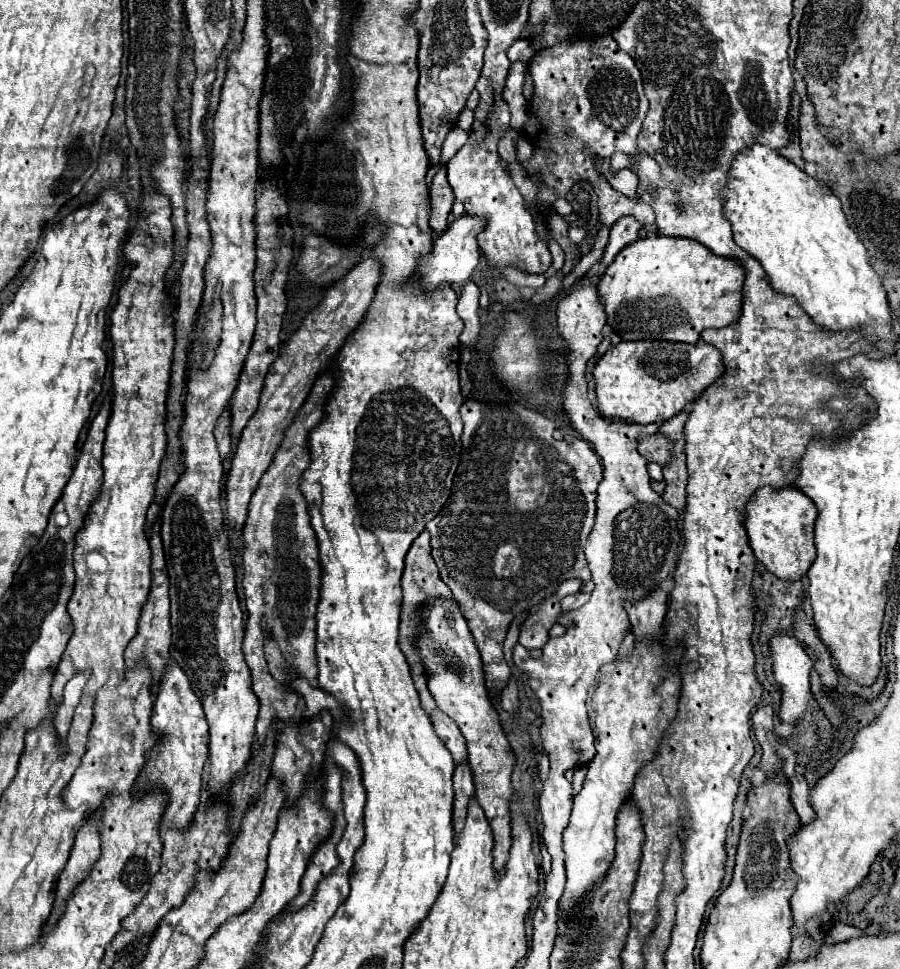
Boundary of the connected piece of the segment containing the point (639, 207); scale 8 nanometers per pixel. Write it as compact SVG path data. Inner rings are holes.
M635 204L635 210L633 210L635 214L635 218L643 224L643 226L649 226L649 224L653 224L653 212L651 212L651 208L647 206L647 204Z

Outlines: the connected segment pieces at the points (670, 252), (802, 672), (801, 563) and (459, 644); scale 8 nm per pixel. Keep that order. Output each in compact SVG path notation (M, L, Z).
M649 236L623 248L613 264L605 270L599 280L599 296L605 304L607 324L623 340L673 340L695 344L705 328L723 328L733 324L741 312L743 304L743 280L745 268L735 258L725 258L713 254L707 246L667 236Z
M777 634L771 640L771 650L773 650L773 664L775 664L775 678L781 682L783 688L783 700L781 700L781 724L775 728L777 736L789 736L795 732L795 722L797 718L803 718L807 710L807 702L811 698L811 688L809 688L809 672L813 668L813 660L805 654L803 646L787 634Z
M759 488L751 504L747 504L747 534L755 558L781 580L801 580L813 564L817 552L813 542L815 504L795 488L773 490Z
M435 600L421 610L421 636L419 636L419 656L429 672L429 692L433 694L437 706L459 726L467 740L469 766L475 784L475 798L485 812L493 832L493 866L501 876L507 864L511 848L511 808L509 802L515 796L515 786L511 782L515 754L503 734L499 724L499 714L493 708L481 668L481 656L469 632L467 620L455 600Z

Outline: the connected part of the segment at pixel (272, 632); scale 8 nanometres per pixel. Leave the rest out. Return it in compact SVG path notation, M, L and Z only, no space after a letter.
M333 368L317 378L305 404L299 408L293 424L283 436L275 460L259 480L255 496L247 510L247 520L243 526L243 590L249 610L243 652L247 666L253 674L253 692L259 698L259 718L257 718L257 742L263 744L265 734L271 724L295 722L303 718L305 702L299 692L295 692L289 682L279 682L271 676L263 642L273 638L279 644L281 654L287 662L287 676L307 678L311 686L317 684L317 658L315 658L315 608L321 590L321 566L319 550L313 528L309 526L309 512L305 496L299 490L299 478L307 470L311 456L307 448L307 438L313 426L323 418L323 406L329 392L335 386L331 376Z

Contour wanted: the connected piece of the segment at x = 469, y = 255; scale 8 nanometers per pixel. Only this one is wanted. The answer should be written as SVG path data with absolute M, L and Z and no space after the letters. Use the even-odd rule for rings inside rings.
M467 214L453 220L453 224L435 240L433 250L419 260L417 280L423 284L423 288L437 288L445 282L463 284L469 280L469 276L475 270L479 256L481 256L479 244L475 240L475 236L479 234L479 228L483 228L483 220L475 220L473 216L467 216Z

